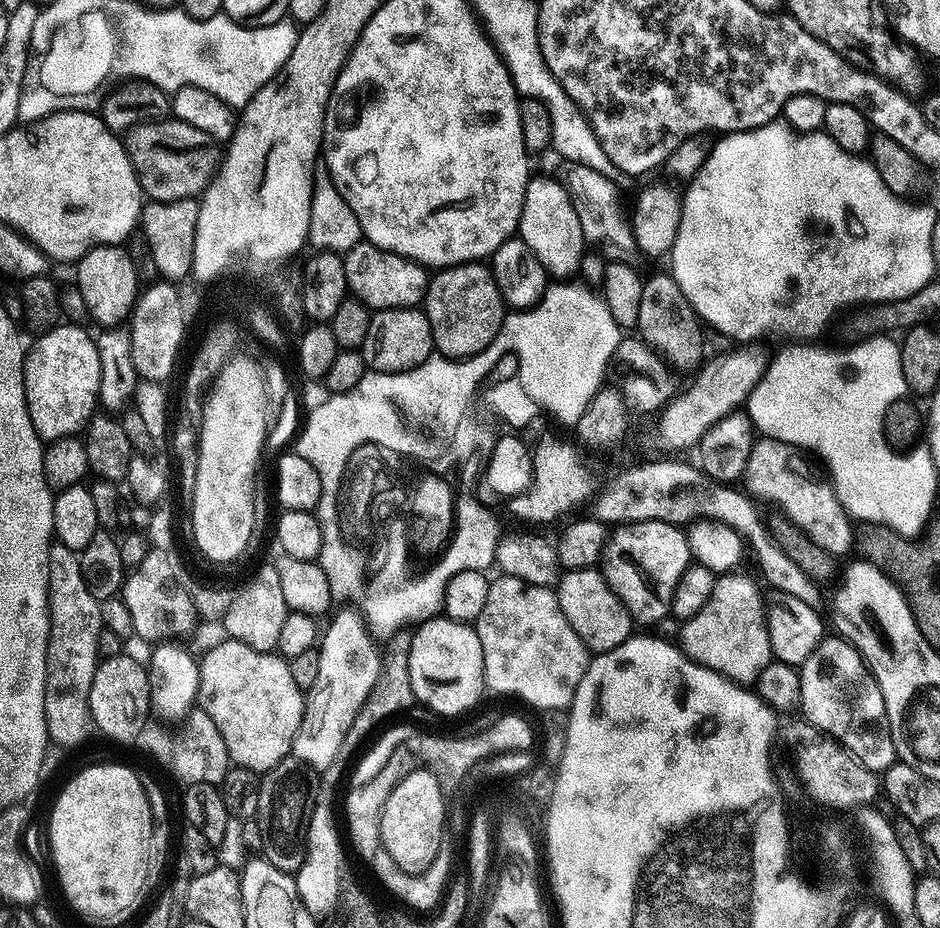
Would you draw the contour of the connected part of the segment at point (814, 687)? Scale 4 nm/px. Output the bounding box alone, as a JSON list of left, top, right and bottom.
[799,654,897,774]

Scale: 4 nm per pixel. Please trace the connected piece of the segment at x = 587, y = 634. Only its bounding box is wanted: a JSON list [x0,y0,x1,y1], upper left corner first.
[554,567,633,654]

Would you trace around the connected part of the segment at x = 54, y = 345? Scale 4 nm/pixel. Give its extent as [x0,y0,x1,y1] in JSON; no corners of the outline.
[24,322,100,442]

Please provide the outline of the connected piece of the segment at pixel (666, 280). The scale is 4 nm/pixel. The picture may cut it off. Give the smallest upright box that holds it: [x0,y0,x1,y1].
[635,271,706,374]

